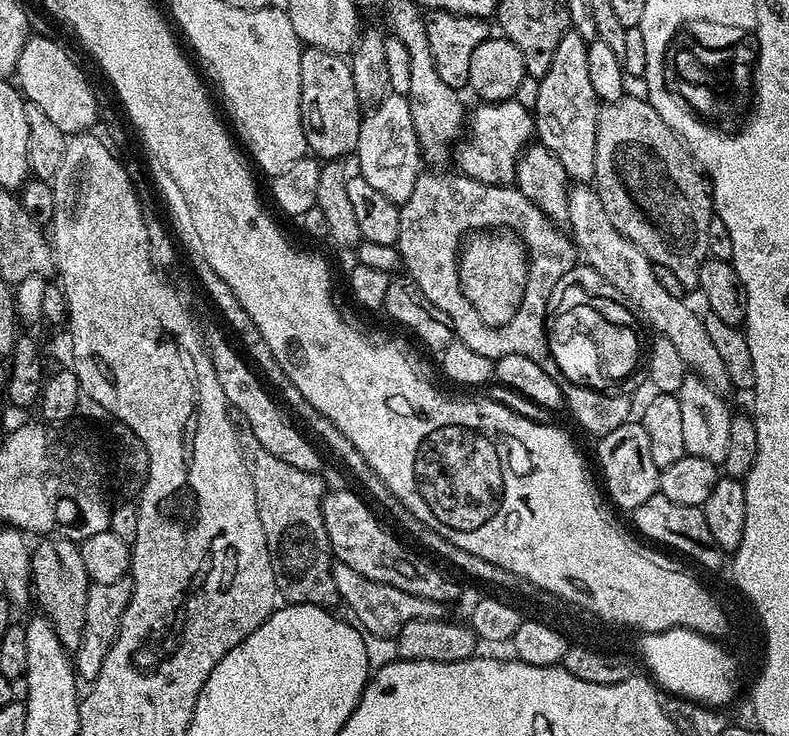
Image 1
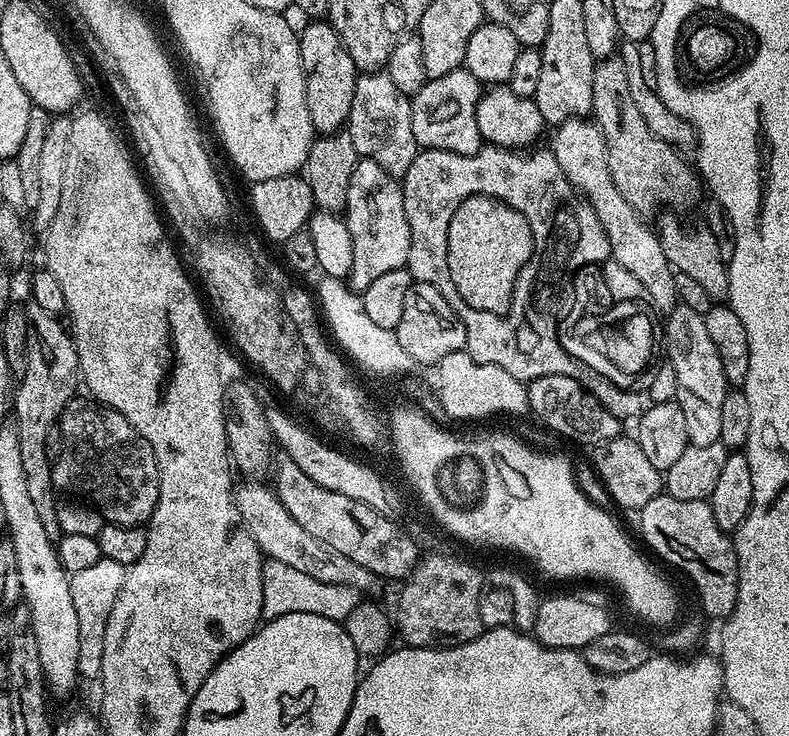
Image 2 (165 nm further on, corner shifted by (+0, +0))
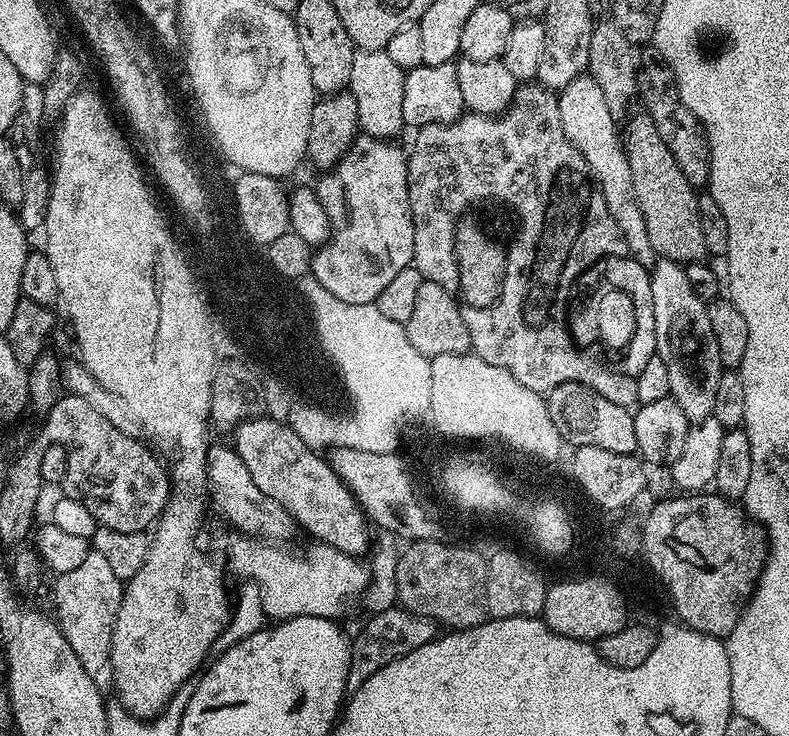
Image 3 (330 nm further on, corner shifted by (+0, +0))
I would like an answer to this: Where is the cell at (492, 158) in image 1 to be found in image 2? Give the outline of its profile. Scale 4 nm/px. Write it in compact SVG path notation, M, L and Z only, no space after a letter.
M461 66L442 78L425 80L422 90L411 97L414 138L421 149L437 148L450 150L454 154L474 154L482 146L478 130L478 102L482 95L482 85L474 74Z

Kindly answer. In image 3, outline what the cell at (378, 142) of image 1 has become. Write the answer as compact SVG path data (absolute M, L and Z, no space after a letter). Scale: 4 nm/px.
M360 50L352 57L350 82L347 91L351 92L354 102L358 102L359 131L366 136L376 136L379 140L392 140L406 125L402 118L402 94L404 93L405 69L394 66L394 62L382 50Z

